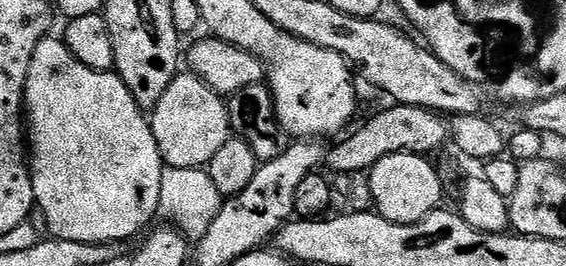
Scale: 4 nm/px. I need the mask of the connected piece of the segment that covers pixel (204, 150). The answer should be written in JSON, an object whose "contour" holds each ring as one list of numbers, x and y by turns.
{"contour":[[180,72,165,88,165,96,150,111,149,121,164,163,179,169,210,167,213,156,221,152,233,134,231,111,224,95,190,72]]}

